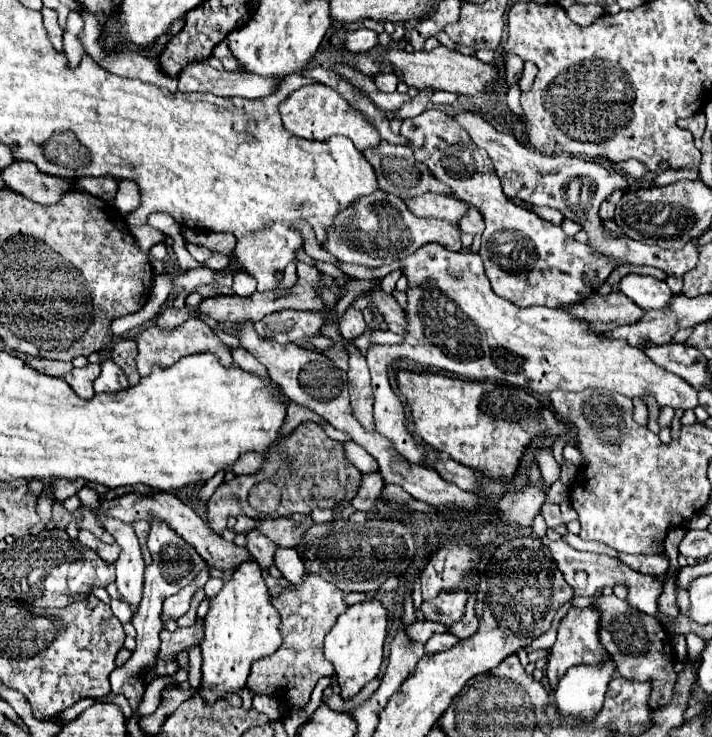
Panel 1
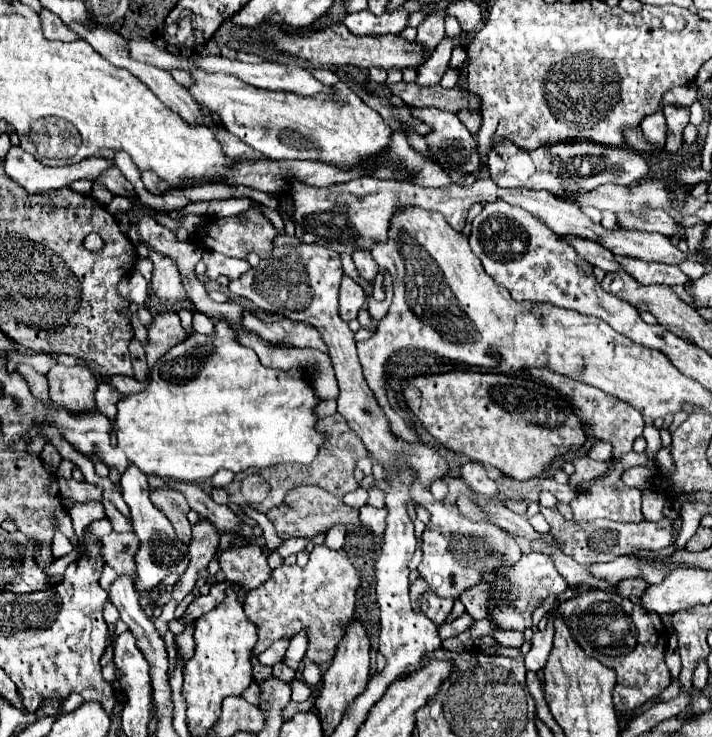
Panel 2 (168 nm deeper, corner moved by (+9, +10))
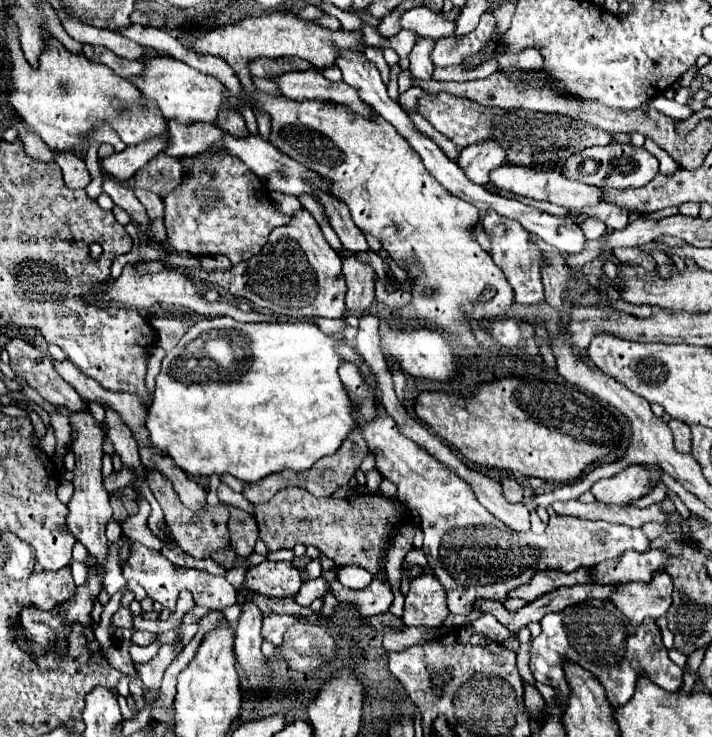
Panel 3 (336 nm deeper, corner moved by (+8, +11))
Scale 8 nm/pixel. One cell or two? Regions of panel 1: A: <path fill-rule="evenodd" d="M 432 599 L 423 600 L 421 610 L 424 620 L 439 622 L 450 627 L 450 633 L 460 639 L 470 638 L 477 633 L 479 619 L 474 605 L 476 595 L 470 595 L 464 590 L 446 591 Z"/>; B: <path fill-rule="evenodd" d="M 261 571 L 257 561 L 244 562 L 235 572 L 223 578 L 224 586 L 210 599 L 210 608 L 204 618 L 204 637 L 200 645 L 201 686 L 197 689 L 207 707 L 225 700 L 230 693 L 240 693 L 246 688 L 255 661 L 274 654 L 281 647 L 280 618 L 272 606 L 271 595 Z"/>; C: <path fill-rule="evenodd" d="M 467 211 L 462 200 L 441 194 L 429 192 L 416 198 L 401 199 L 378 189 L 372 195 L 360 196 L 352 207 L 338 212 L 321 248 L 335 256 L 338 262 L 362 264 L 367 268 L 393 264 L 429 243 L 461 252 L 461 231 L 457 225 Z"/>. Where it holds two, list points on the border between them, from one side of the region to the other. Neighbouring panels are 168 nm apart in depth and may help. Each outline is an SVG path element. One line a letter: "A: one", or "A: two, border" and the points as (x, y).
A: two, border (469, 594), (463, 615), (449, 626)
B: one
C: two, border (404, 199), (404, 203), (416, 215), (446, 219), (456, 226)

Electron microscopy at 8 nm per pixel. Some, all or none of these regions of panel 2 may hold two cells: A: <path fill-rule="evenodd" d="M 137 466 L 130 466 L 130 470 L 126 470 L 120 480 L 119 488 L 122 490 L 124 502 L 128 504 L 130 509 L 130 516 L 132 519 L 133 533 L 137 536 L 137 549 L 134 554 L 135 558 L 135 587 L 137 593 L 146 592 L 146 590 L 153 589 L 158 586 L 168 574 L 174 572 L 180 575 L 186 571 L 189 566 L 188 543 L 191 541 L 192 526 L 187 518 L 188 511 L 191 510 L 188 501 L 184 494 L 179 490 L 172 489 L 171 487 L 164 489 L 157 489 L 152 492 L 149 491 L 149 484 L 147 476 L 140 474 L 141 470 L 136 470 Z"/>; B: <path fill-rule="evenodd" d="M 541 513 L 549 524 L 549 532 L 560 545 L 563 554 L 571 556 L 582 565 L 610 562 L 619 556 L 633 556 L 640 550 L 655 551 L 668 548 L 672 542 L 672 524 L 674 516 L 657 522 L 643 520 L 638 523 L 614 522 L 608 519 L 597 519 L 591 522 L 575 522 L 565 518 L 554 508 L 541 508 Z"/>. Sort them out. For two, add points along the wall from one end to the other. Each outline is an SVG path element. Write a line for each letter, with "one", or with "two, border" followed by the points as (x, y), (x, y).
A: two, border (151, 492), (149, 494), (151, 501), (166, 515), (177, 536), (187, 543)
B: one

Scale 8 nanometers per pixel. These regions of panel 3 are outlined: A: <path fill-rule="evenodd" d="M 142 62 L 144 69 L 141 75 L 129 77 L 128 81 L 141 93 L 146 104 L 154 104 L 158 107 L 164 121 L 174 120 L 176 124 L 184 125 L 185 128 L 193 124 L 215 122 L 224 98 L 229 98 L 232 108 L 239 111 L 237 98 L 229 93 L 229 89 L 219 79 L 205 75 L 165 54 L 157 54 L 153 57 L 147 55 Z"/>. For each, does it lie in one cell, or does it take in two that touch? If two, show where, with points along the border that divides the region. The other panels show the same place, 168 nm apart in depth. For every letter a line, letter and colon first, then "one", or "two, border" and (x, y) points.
A: one

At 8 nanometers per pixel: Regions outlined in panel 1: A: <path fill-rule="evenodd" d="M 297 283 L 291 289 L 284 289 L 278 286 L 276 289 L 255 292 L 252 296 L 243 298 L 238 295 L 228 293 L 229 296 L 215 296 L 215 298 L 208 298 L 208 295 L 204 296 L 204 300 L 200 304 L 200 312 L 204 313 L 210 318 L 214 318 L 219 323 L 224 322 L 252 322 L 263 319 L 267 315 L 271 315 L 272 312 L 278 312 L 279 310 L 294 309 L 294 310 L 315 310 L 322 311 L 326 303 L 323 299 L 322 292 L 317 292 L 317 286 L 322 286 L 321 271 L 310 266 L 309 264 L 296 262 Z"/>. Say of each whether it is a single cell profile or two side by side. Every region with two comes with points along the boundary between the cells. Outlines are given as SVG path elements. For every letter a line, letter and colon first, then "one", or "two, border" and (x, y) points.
A: one

